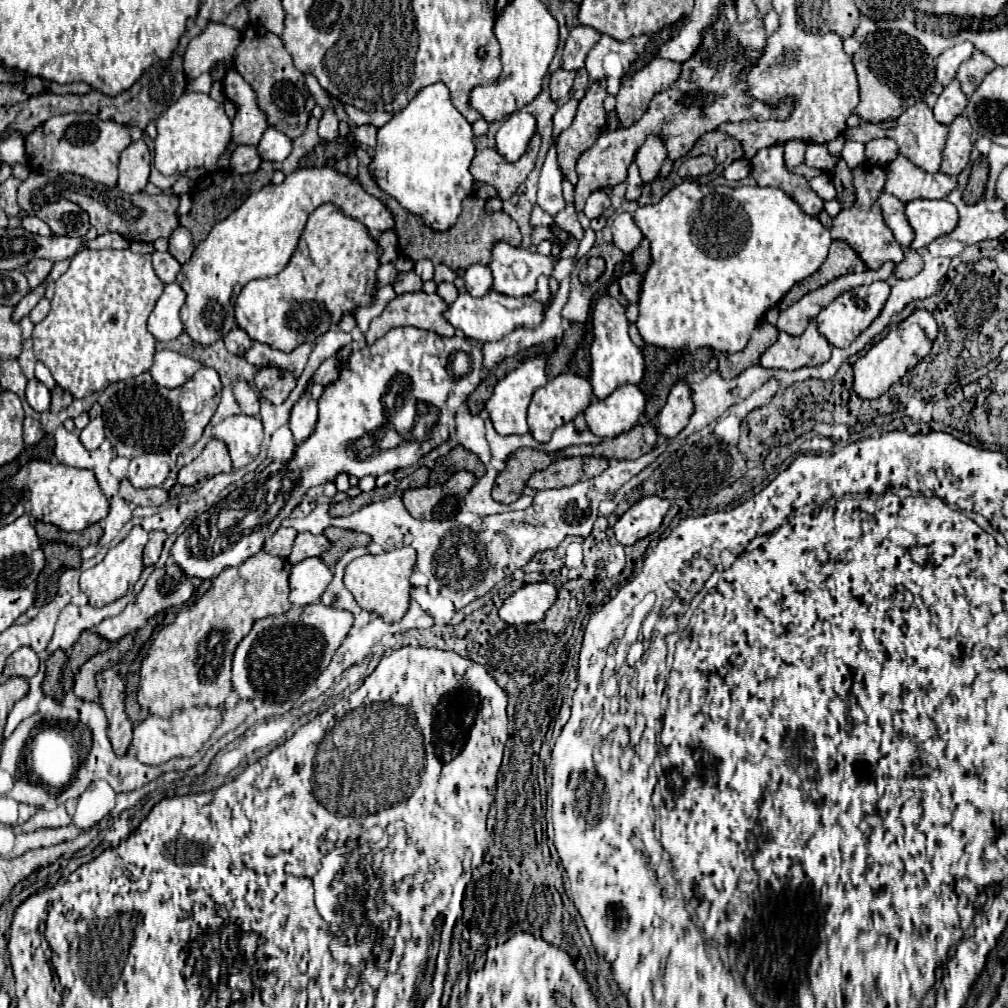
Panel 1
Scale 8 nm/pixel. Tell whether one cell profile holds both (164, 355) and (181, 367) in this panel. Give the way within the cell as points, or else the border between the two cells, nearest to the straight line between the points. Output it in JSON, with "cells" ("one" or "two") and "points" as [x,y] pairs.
{"cells":"one","points":[[171,364]]}

